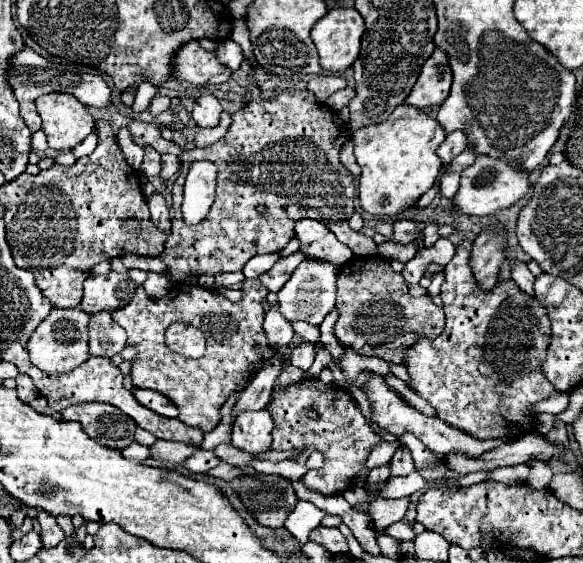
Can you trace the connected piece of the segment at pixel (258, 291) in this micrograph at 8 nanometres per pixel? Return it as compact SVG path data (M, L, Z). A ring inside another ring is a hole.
M244 279L244 297L238 303L228 301L218 292L198 285L173 284L168 295L162 299L150 299L142 287L136 289L132 301L112 311L112 319L126 329L128 345L138 347L138 355L132 365L134 387L152 389L166 395L180 411L180 421L192 427L200 427L204 433L212 431L220 421L220 407L232 391L246 383L250 367L258 367L264 355L256 355L254 345L266 347L264 321L264 299L268 289L256 279ZM177 290L177 291L175 291ZM172 323L188 323L200 327L206 337L206 353L200 359L186 359L170 351L164 343L164 333Z

